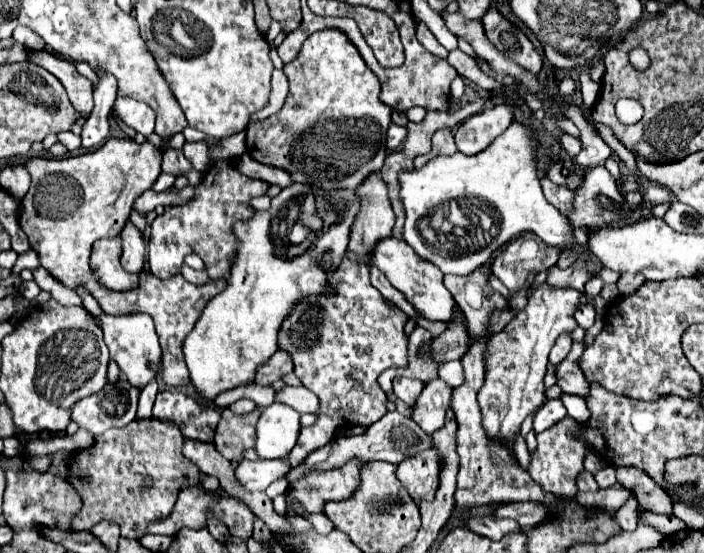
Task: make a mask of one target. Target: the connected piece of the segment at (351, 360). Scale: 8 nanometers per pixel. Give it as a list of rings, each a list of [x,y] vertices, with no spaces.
[[[345,254],[343,262],[339,262],[335,270],[329,270],[327,282],[329,282],[329,288],[335,290],[335,294],[325,292],[323,296],[319,296],[319,302],[315,304],[307,300],[299,300],[289,312],[289,316],[283,320],[283,326],[279,330],[279,340],[277,340],[277,344],[281,344],[281,350],[287,350],[291,354],[297,378],[321,400],[319,420],[301,430],[297,446],[289,454],[291,466],[297,466],[309,452],[323,448],[333,438],[337,428],[355,426],[355,424],[369,426],[377,422],[383,414],[387,414],[387,394],[381,390],[377,378],[387,368],[407,366],[409,362],[409,356],[407,356],[409,342],[403,332],[407,316],[401,310],[397,308],[389,310],[383,304],[383,296],[369,282],[369,266],[359,266],[359,262],[351,262],[351,258],[347,258]]]

